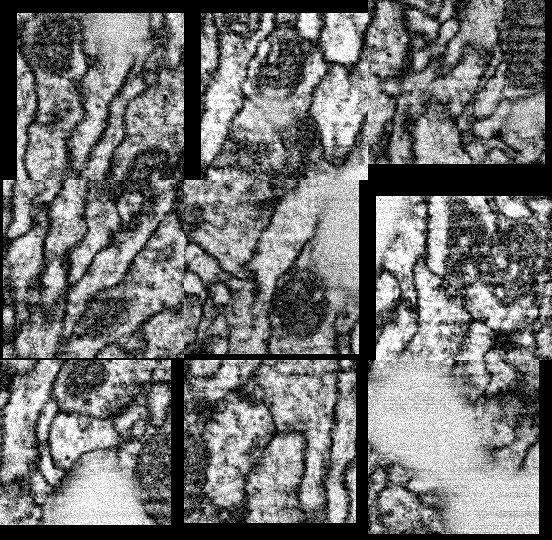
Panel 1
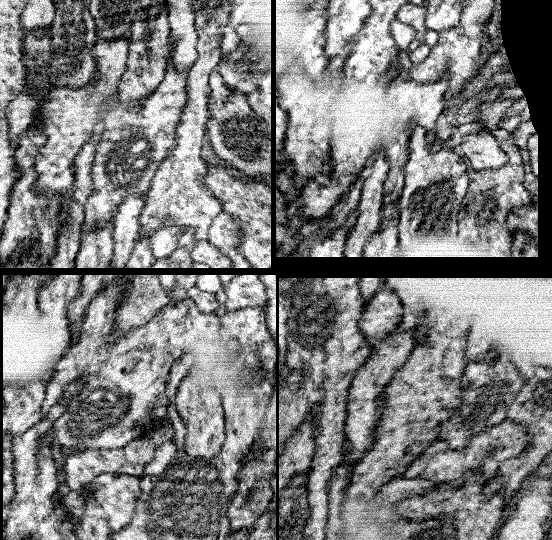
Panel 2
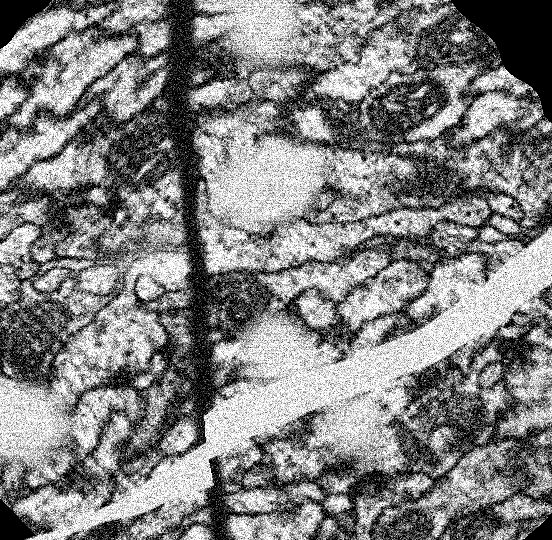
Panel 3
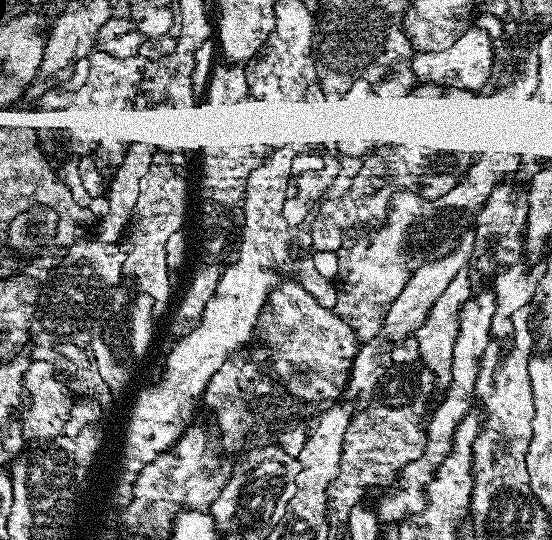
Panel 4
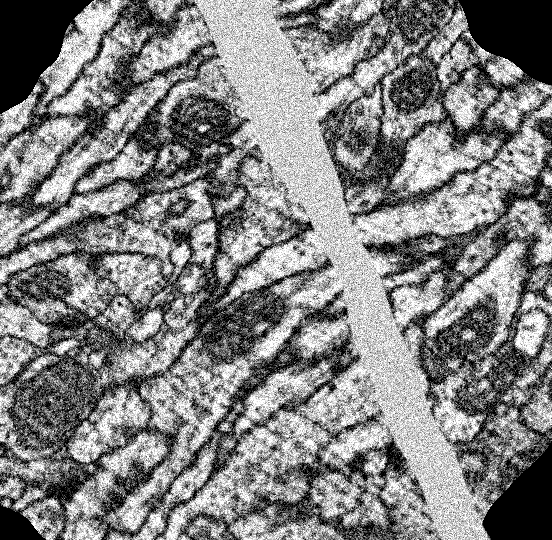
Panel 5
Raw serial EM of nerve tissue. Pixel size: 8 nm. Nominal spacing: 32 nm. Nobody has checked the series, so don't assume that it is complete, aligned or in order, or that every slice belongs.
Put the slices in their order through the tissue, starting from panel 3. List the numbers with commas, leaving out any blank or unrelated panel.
3, 4, 1, 5, 2

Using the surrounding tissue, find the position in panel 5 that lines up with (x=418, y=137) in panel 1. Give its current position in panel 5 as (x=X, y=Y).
(x=499, y=254)

